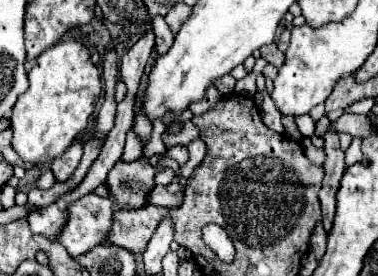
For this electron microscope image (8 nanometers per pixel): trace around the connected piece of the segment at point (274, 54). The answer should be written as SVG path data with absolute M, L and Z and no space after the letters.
M273 43L273 45L267 45L267 47L261 47L261 55L263 55L271 65L275 65L275 67L281 67L281 65L285 63L285 53L281 53L275 43Z

